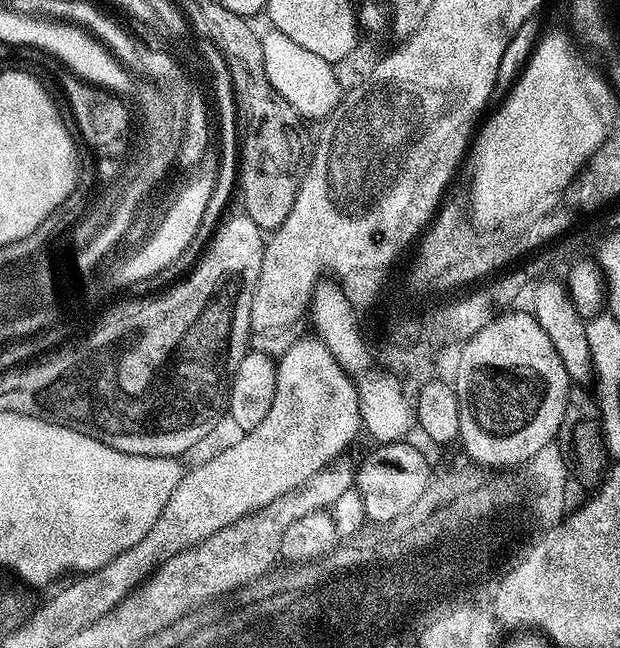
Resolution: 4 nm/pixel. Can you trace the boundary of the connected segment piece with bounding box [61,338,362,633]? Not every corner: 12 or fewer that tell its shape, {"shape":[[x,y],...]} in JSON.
{"shape":[[323,340],[276,365],[270,414],[187,469],[123,568],[66,590],[98,622],[157,560],[299,488],[362,428]]}

